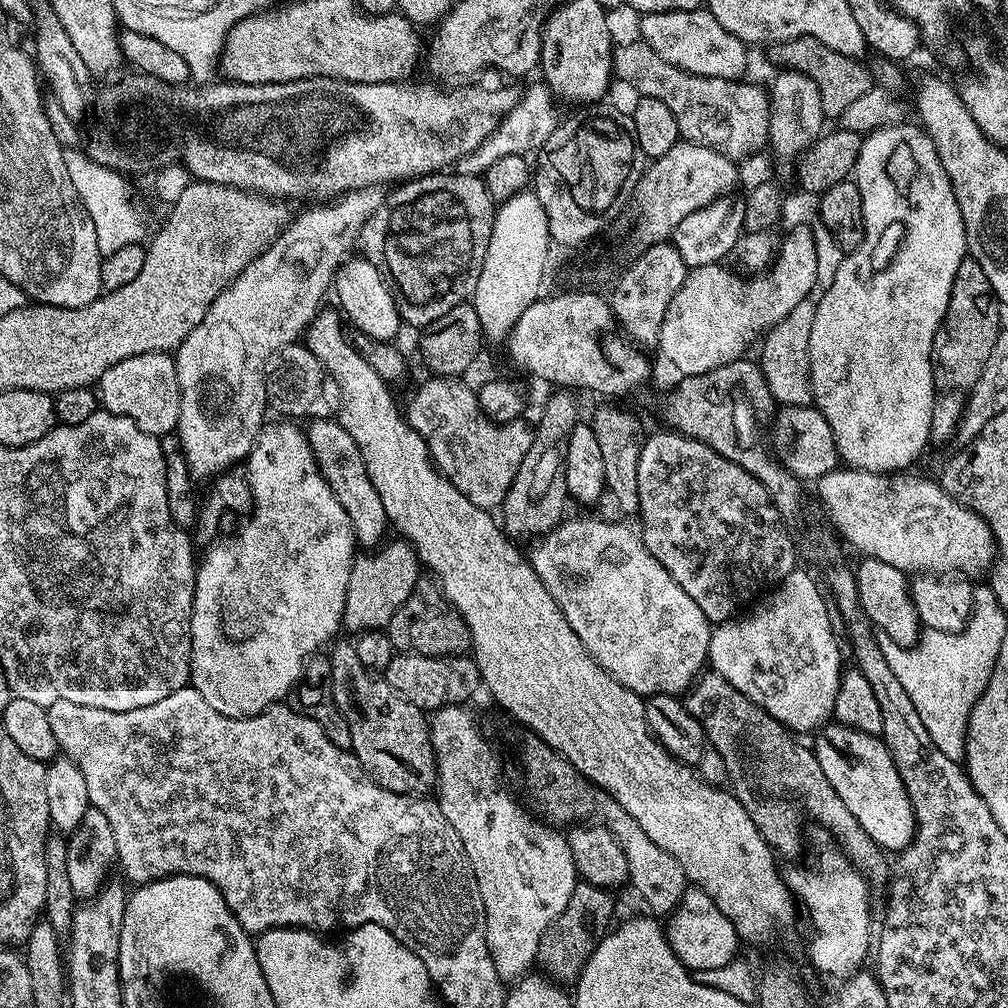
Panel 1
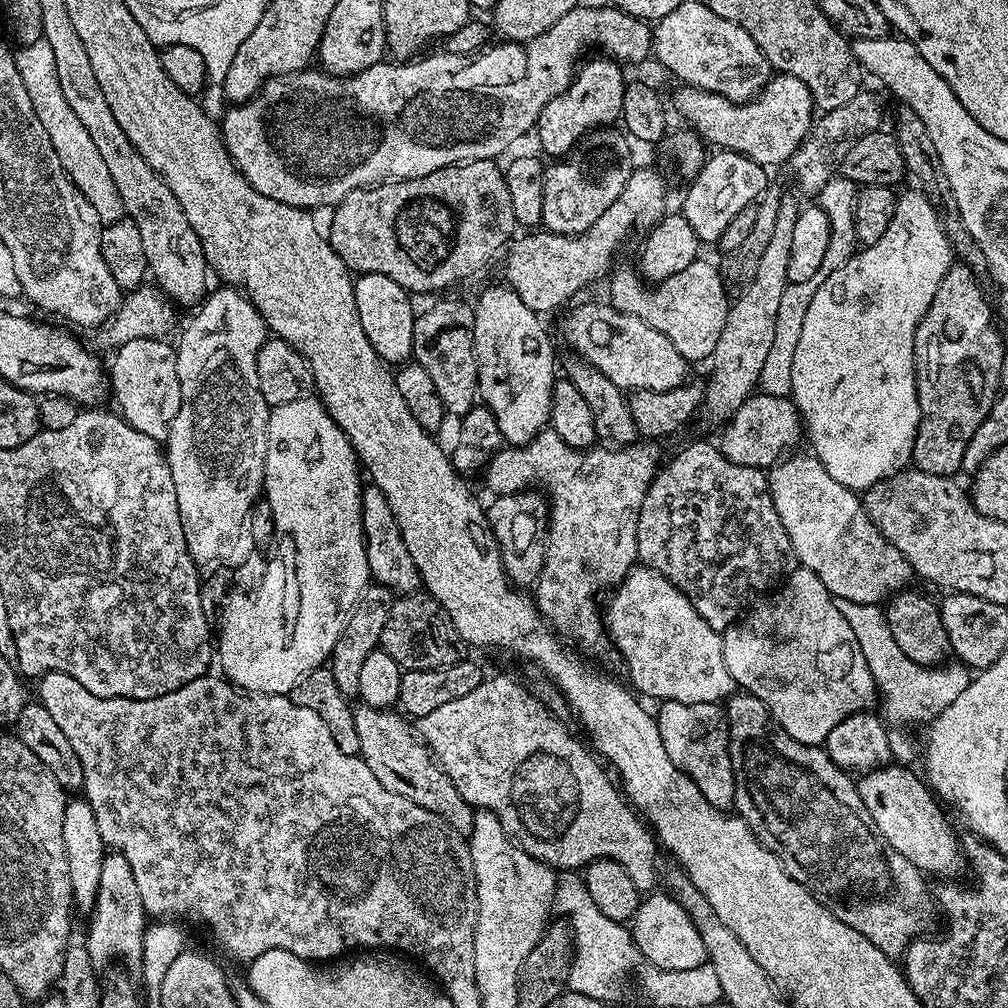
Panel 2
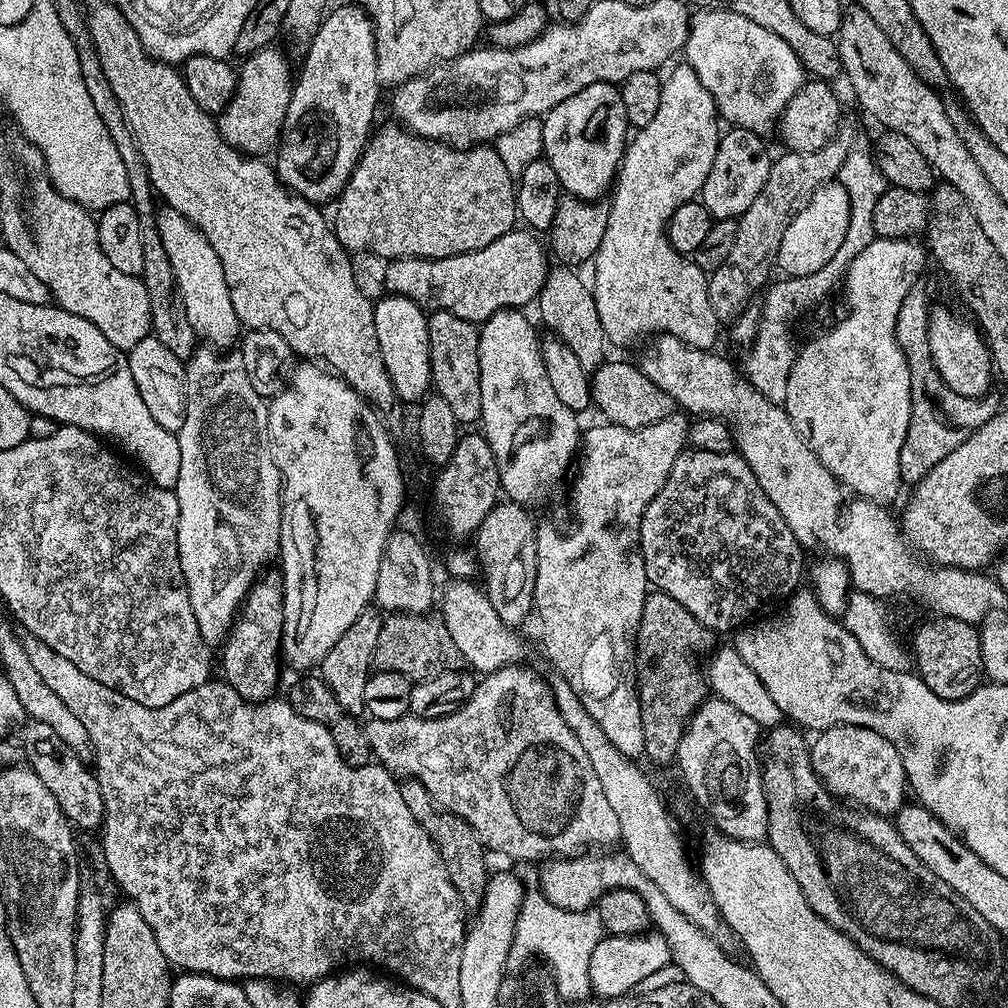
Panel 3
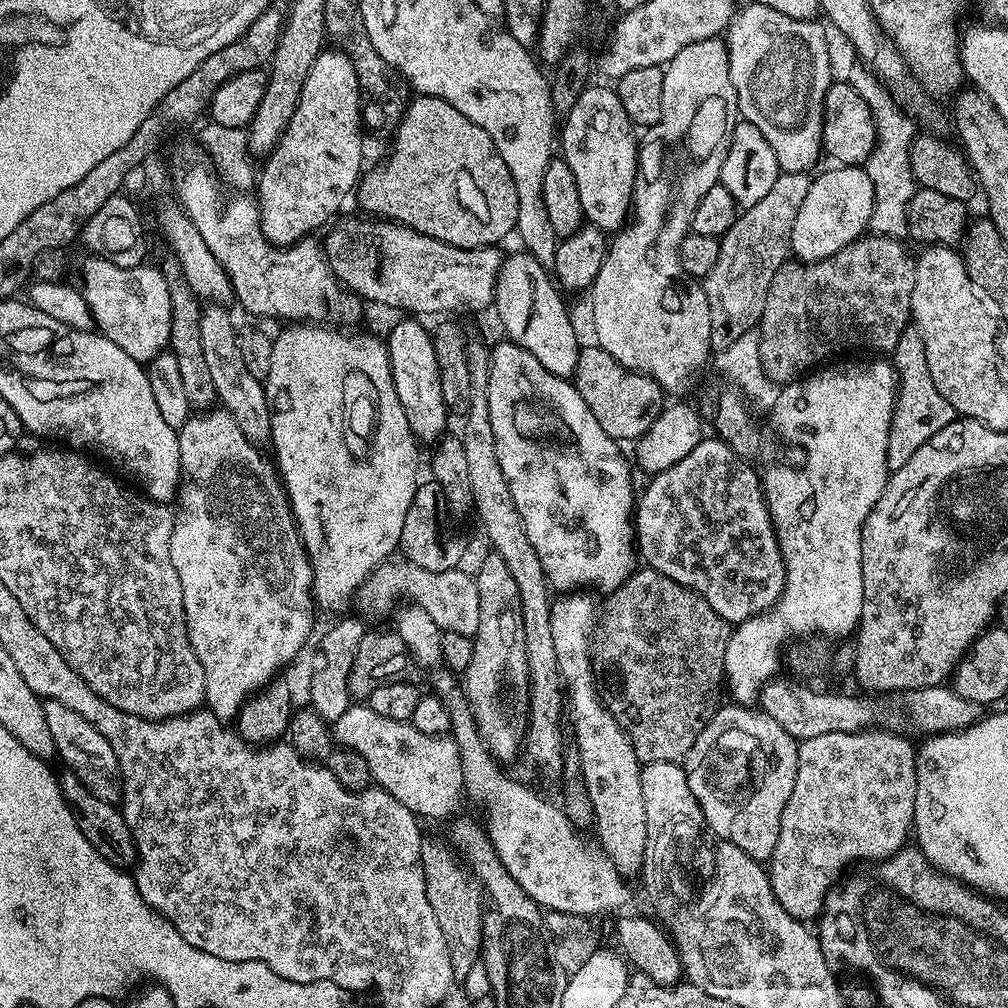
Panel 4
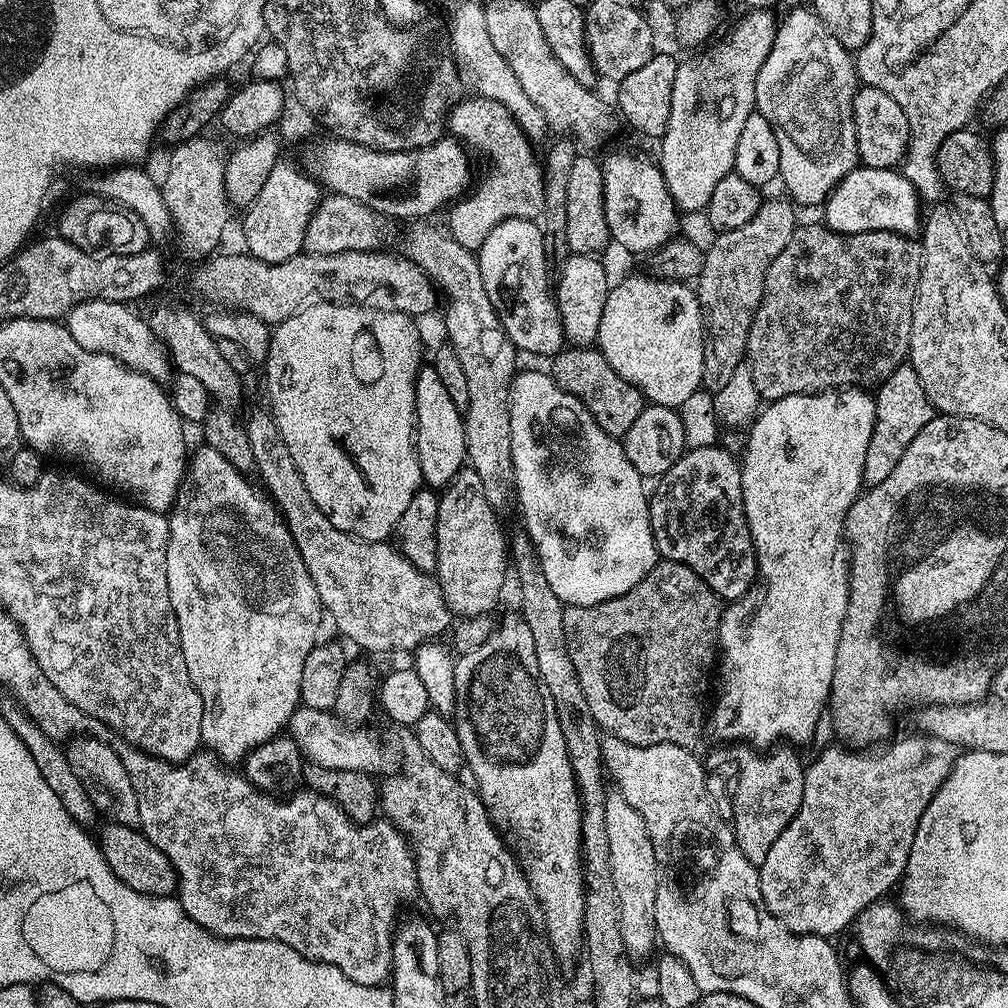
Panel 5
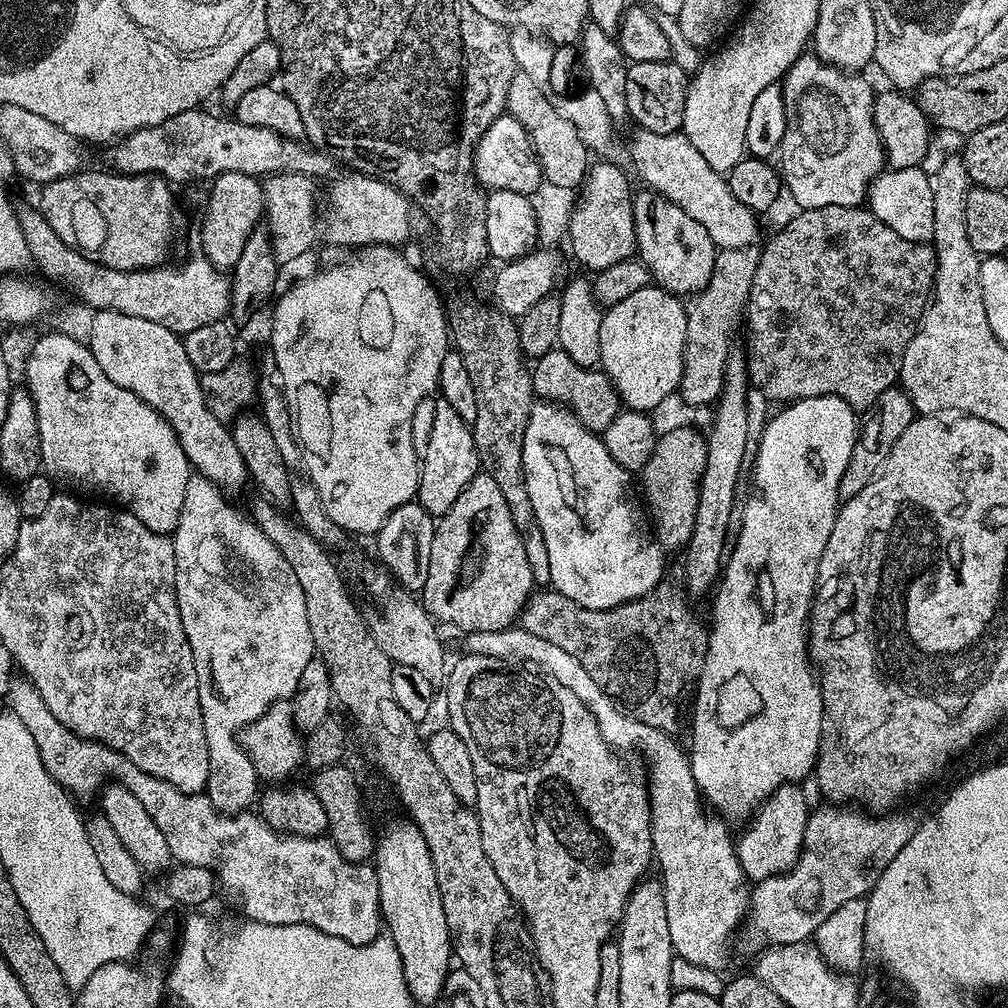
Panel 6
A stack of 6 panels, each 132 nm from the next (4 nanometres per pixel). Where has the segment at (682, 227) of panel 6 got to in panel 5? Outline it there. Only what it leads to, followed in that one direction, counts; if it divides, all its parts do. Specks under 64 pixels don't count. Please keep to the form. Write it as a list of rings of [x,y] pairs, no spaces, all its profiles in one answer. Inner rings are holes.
[[[612,152],[608,157],[603,158],[600,170],[602,172],[602,182],[604,183],[606,226],[608,227],[609,237],[615,243],[617,240],[628,252],[651,254],[677,235],[676,227],[679,226],[682,216],[664,182],[659,163],[652,161],[651,164],[646,157],[635,156],[632,152]]]

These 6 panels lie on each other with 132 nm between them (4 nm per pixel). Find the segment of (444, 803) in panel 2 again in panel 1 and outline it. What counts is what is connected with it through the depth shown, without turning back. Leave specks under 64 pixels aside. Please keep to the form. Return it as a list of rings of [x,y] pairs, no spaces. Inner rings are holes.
[[[349,642],[349,644],[338,645],[333,652],[330,652],[330,659],[332,662],[332,697],[338,706],[338,710],[346,718],[346,726],[350,726],[350,738],[352,739],[350,751],[352,755],[358,758],[358,762],[367,770],[373,782],[386,790],[397,792],[403,796],[415,796],[417,798],[428,794],[428,791],[431,793],[436,787],[436,751],[432,748],[430,720],[426,713],[418,706],[414,706],[414,702],[406,702],[406,698],[402,698],[402,694],[398,694],[398,690],[394,690],[394,686],[387,684],[377,673],[371,672],[366,666],[362,666],[362,661],[358,659],[358,650],[355,643]]]

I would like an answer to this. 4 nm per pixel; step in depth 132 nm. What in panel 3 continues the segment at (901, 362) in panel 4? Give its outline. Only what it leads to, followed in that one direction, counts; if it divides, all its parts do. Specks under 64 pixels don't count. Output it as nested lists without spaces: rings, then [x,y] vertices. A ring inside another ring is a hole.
[[[917,282],[902,298],[902,306],[898,309],[898,322],[894,326],[894,334],[898,338],[898,346],[902,346],[902,354],[906,358],[906,366],[910,370],[910,390],[912,391],[912,409],[910,410],[910,426],[906,430],[906,442],[902,442],[900,455],[900,478],[905,485],[915,486],[919,480],[950,450],[958,450],[962,442],[974,434],[990,418],[998,414],[996,400],[992,394],[985,394],[979,398],[963,396],[946,386],[946,382],[938,374],[932,361],[932,351],[928,345],[928,317],[930,303],[928,292],[923,288],[923,283]]]

